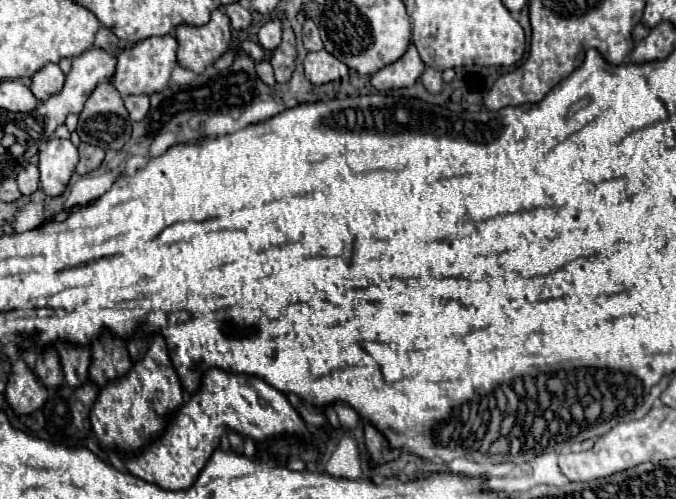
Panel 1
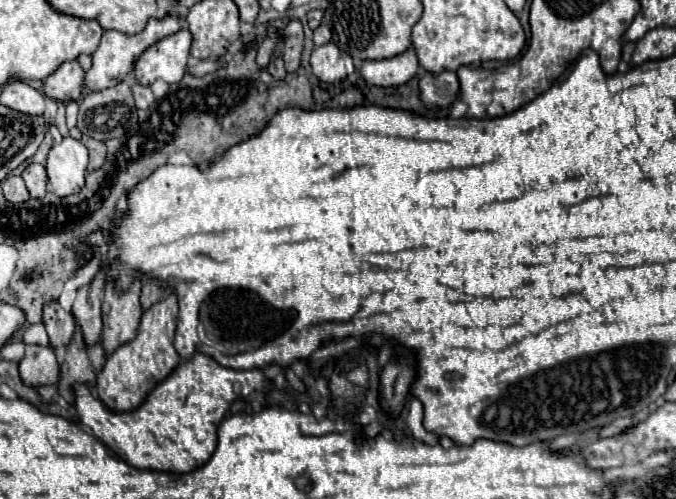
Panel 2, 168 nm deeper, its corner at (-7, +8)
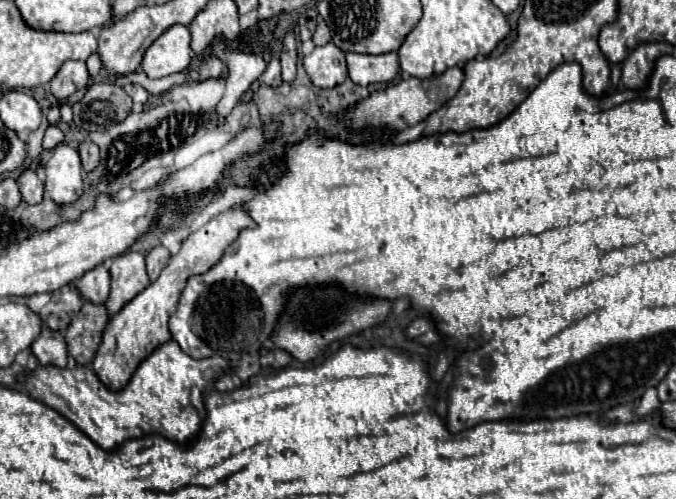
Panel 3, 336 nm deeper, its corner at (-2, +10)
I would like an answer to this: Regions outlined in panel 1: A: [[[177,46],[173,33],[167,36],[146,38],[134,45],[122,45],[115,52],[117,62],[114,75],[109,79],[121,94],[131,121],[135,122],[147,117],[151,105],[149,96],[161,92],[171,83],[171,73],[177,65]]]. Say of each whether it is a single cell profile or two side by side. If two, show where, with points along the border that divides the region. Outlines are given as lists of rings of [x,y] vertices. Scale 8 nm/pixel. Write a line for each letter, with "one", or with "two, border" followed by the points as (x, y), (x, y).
A: two, border (148, 97), (145, 94), (130, 94), (123, 99)

